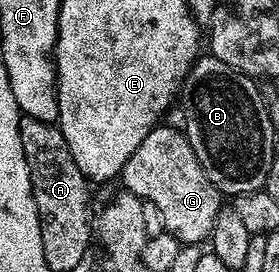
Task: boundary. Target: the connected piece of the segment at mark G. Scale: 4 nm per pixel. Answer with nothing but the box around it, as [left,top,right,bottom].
[121,123,221,246]

